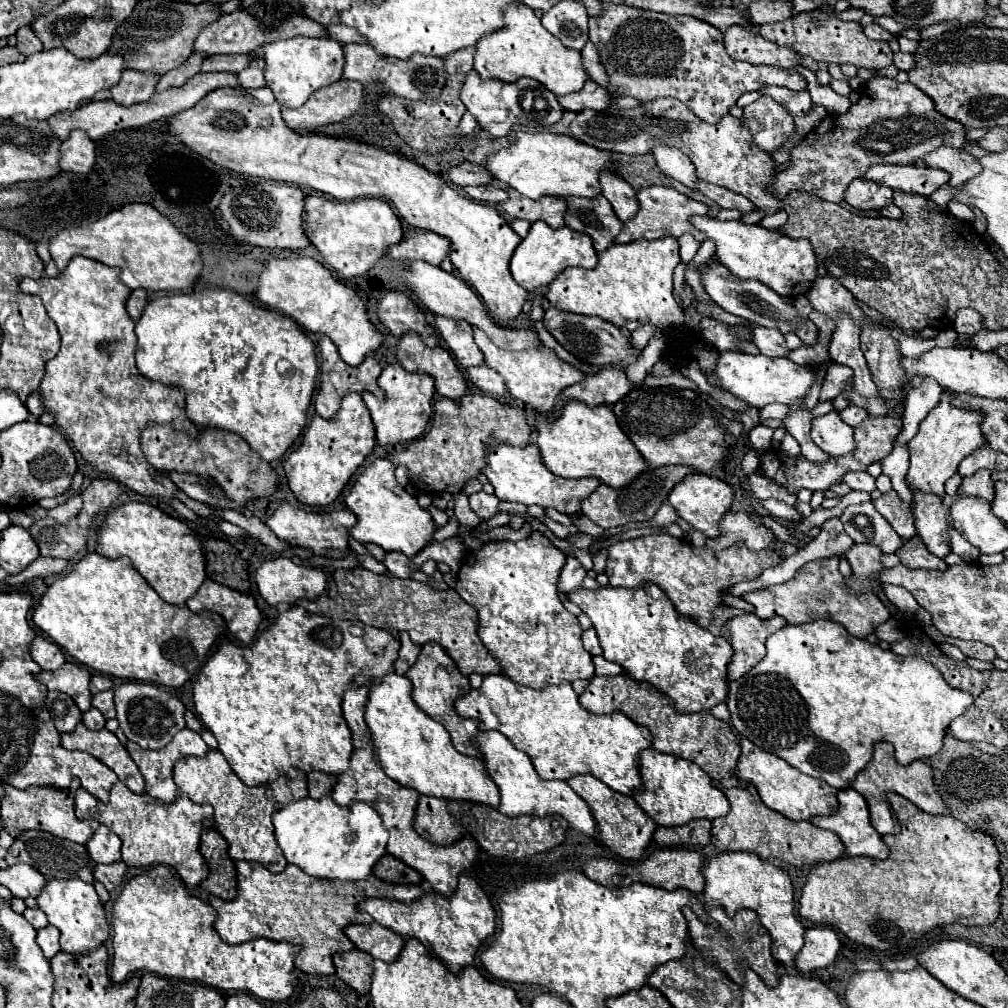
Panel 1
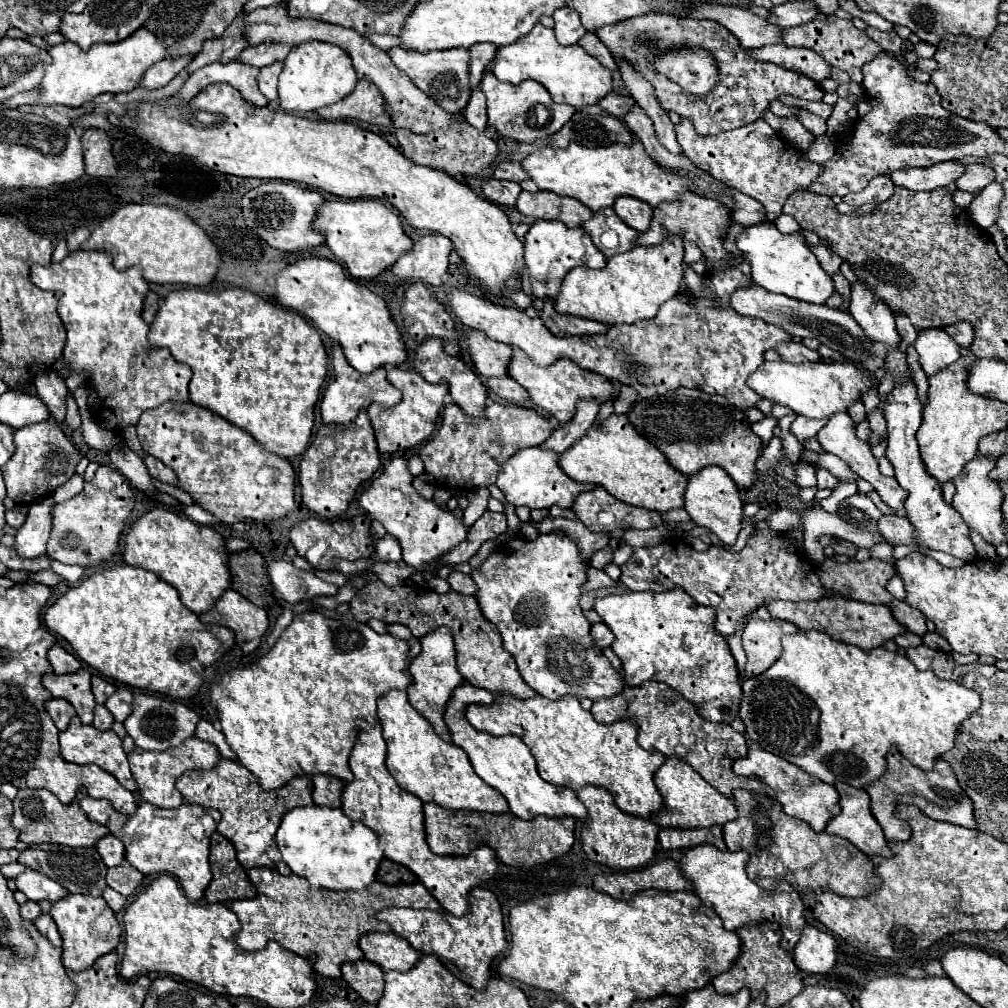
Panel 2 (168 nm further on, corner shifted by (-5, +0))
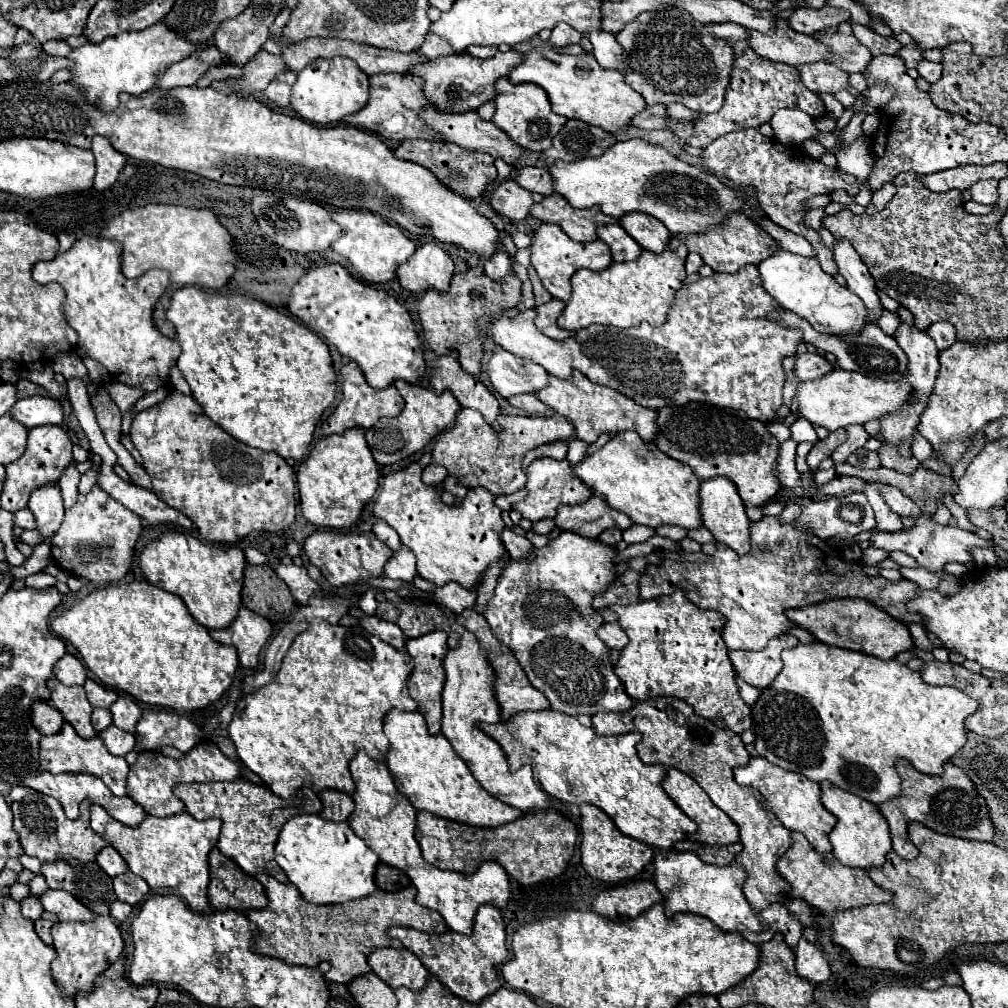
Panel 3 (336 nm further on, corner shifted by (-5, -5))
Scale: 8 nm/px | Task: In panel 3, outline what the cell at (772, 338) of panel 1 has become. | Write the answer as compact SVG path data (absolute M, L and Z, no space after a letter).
M803 353L795 357L795 375L803 381L803 379L813 379L819 375L825 375L827 371L835 369L831 363L827 363L827 359L823 355L817 353Z

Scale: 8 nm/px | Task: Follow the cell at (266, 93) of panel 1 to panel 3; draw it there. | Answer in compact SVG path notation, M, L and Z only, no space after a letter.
M261 49L245 67L241 77L227 77L223 81L213 81L211 87L231 95L231 93L241 93L243 95L251 95L255 91L263 93L267 89L267 83L271 83L271 79L279 73L285 71L287 67L283 67L283 61L279 59L279 55L271 55L265 49Z

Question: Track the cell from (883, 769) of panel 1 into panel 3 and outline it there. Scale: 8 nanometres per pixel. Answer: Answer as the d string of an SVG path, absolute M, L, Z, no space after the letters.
M899 759L895 763L895 769L901 777L901 793L897 797L891 797L889 801L881 803L879 811L891 827L893 849L899 857L903 857L903 859L917 857L917 847L907 837L907 825L911 821L921 821L929 829L933 829L937 833L947 833L953 837L977 839L977 841L993 839L993 827L991 827L989 815L987 815L987 805L977 795L973 783L959 767L955 767L953 763L945 763L943 775L931 777L931 775L923 775L923 773L915 771L907 759Z

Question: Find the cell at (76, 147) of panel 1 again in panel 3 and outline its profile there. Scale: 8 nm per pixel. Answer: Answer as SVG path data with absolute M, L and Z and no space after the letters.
M99 135L93 137L91 151L93 151L95 161L97 161L97 175L95 175L93 187L97 191L109 189L117 181L121 169L125 167L127 157L123 153L119 153L115 147L111 147L109 139L99 137Z

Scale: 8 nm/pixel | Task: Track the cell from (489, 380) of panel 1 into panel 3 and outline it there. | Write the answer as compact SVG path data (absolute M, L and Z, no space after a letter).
M535 393L513 395L513 397L509 397L507 401L509 401L513 407L523 409L525 413L533 413L533 415L549 415L549 413L551 413L551 409L549 409L545 403L541 403Z

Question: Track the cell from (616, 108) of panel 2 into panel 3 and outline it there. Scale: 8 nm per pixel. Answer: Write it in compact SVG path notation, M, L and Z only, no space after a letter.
M647 105L641 113L631 119L633 127L641 129L667 129L665 123L665 107L663 105Z

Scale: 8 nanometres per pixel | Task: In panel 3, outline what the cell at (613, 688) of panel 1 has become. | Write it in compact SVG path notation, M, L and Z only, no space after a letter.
M655 697L647 701L635 701L629 711L611 711L593 715L593 729L597 735L621 735L629 731L639 731L643 735L639 743L639 757L643 763L659 763L663 767L675 767L689 777L693 777L705 793L723 809L737 825L739 837L743 843L743 851L737 857L737 865L741 865L747 873L745 881L745 897L757 909L765 909L769 903L782 902L790 913L801 921L804 927L814 925L811 907L800 899L787 899L789 885L777 873L777 859L791 847L789 829L777 819L777 815L767 805L765 797L751 789L743 787L733 779L735 765L747 765L751 755L745 749L741 737L733 731L721 729L705 717L699 717L685 701L677 697Z

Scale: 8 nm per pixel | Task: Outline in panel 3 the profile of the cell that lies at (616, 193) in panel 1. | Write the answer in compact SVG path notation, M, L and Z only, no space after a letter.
M643 213L623 215L619 219L619 225L647 251L663 251L671 237L671 233L667 231L667 227L663 227L663 223Z

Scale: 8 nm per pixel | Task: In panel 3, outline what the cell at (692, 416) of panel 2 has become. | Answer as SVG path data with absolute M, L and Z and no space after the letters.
M687 403L683 407L663 407L655 419L659 433L653 445L669 457L689 465L699 479L725 475L737 485L745 507L761 507L771 501L781 483L773 475L779 441L767 433L765 423L749 419L743 411L713 407L709 403Z

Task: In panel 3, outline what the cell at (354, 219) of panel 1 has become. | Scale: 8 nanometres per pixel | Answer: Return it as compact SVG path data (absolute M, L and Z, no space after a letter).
M347 209L335 211L331 213L331 217L343 229L343 235L331 245L333 251L349 259L355 273L367 283L387 283L395 279L397 267L403 265L415 253L415 243L407 239L399 227L389 225L381 215L375 215L371 211Z

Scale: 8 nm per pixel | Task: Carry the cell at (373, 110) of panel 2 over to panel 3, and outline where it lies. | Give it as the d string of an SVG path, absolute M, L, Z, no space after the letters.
M383 73L383 75L371 77L367 105L357 113L347 115L343 119L343 123L359 127L359 129L373 131L383 139L403 141L403 139L417 137L417 139L435 139L435 141L439 141L439 135L431 135L431 131L427 131L427 127L423 127L423 121L419 119L419 107L423 107L423 103L427 103L427 99L423 99L419 79L415 79L413 75Z

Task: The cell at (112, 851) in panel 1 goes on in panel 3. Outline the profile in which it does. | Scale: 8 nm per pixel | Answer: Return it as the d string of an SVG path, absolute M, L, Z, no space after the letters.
M107 845L107 847L103 847L103 849L99 851L97 863L99 863L99 867L101 867L109 877L117 877L117 875L121 875L121 873L127 871L127 863L125 863L123 857L117 853L117 849L111 847L111 845Z

